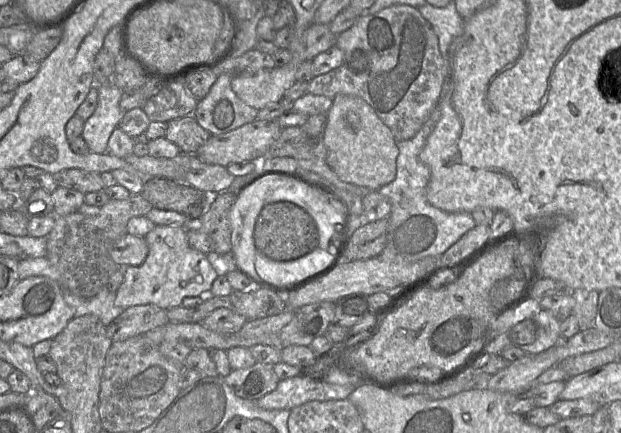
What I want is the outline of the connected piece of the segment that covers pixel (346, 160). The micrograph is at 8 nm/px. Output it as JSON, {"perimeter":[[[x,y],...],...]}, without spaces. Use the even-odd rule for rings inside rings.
{"perimeter":[[[337,95],[328,113],[308,117],[303,130],[311,139],[323,139],[327,164],[342,181],[376,190],[394,180],[399,154],[397,140],[391,129],[363,99]]]}

